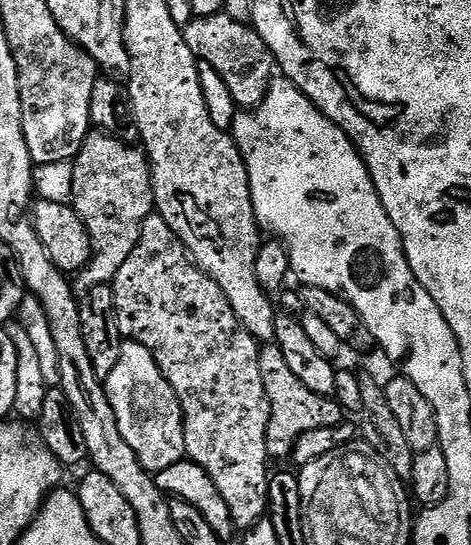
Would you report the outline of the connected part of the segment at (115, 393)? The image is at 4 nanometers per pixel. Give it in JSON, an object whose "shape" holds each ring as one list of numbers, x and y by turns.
{"shape":[[124,339,121,358,117,358,113,374,105,378,105,387,121,436,133,446,133,454,137,454,143,469,154,474,184,459,187,426,183,423,181,402,145,346]]}

